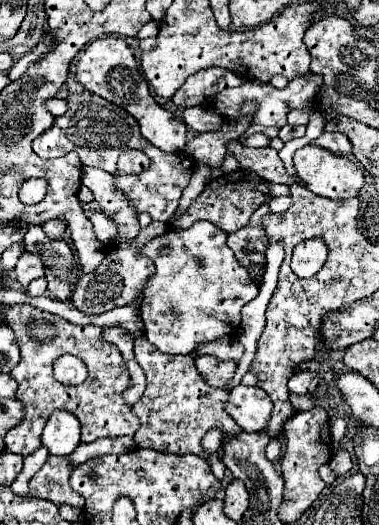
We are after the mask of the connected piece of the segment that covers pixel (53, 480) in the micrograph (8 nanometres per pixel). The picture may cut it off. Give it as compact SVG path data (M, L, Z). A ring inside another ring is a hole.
M49 456L45 466L29 480L29 494L45 498L53 504L69 504L73 508L83 508L83 498L69 488L71 466L61 456Z

